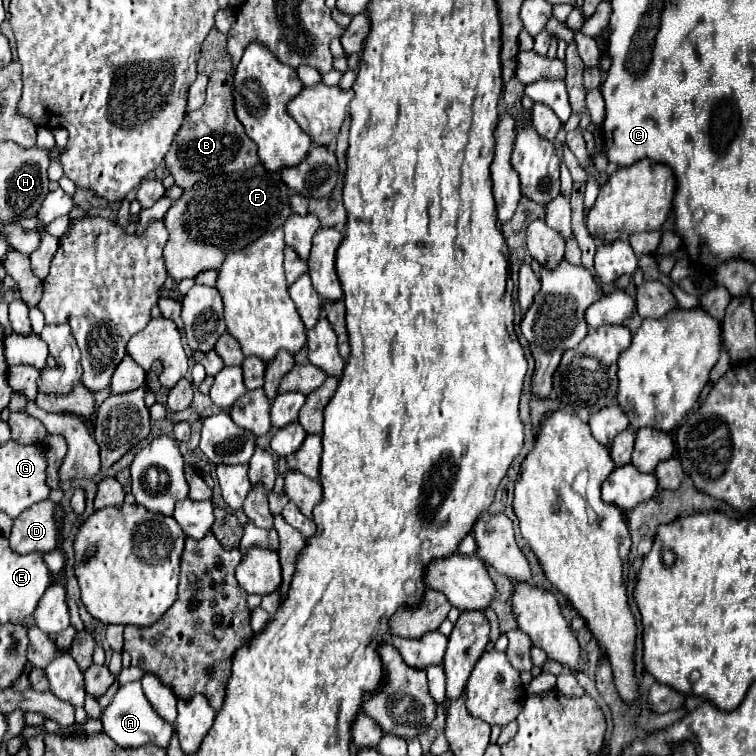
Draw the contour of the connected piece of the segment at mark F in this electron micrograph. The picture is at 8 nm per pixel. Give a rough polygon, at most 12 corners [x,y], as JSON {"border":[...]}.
{"border":[[261,164],[185,190],[163,218],[167,272],[219,270],[289,216]]}

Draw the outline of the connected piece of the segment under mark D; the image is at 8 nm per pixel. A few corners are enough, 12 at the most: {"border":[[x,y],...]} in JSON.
{"border":[[33,504],[13,520],[17,554],[57,548],[57,504]]}

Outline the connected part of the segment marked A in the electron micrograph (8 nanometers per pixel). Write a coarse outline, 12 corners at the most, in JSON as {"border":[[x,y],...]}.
{"border":[[141,682],[121,686],[101,716],[121,748],[167,748],[173,726]]}

